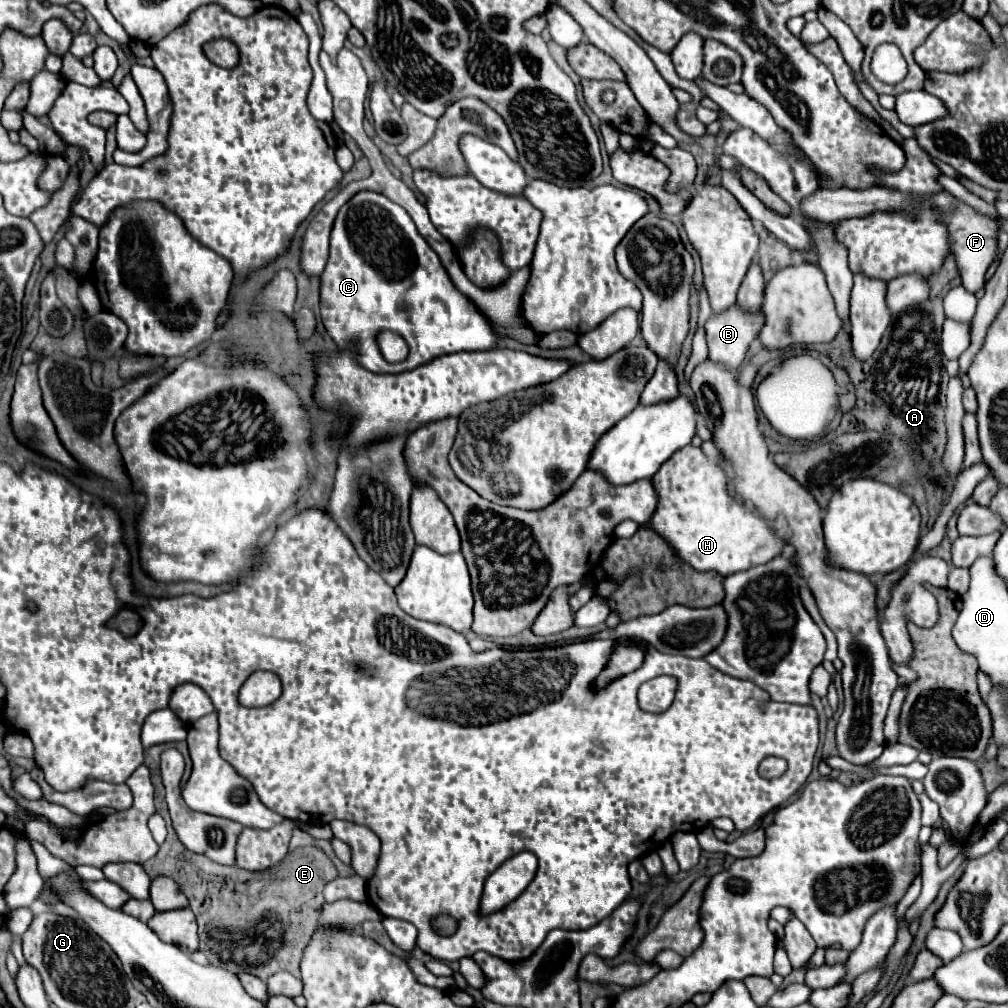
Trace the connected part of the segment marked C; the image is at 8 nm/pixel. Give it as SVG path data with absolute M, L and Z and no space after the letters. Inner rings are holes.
M374 191L356 193L338 211L330 235L330 257L324 273L320 275L320 315L334 343L340 349L354 347L358 365L372 373L412 371L440 355L458 351L486 351L504 339L496 335L486 317L480 315L480 311L462 293L458 293L458 289L454 289L438 255L418 233L410 215L400 205ZM384 329L398 333L408 343L410 353L402 363L392 365L382 359L376 345L376 335Z

